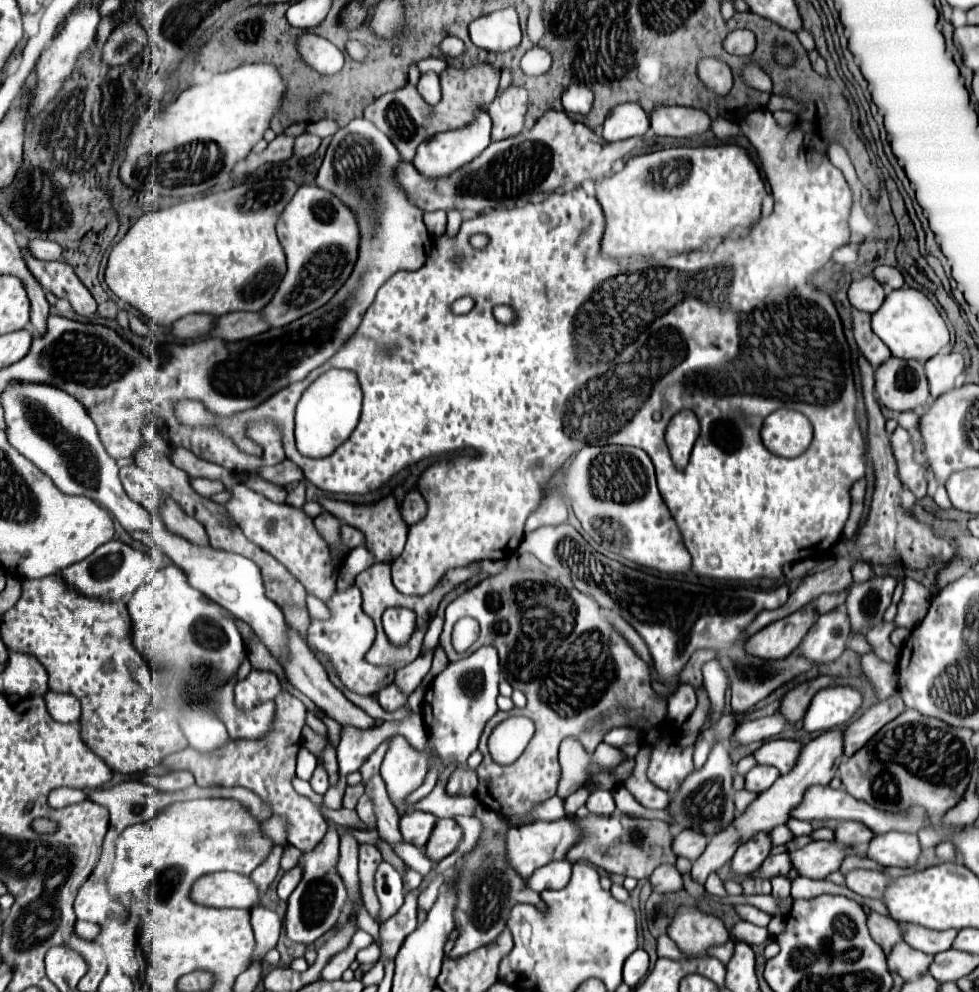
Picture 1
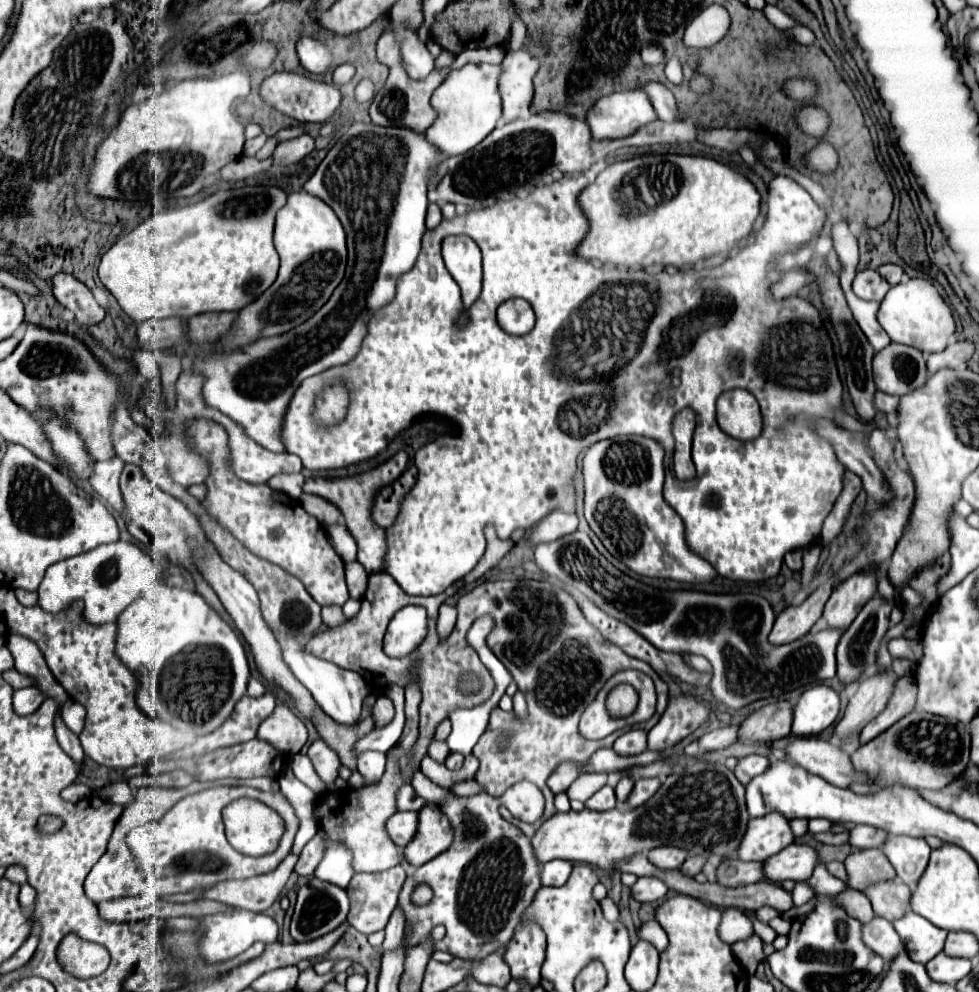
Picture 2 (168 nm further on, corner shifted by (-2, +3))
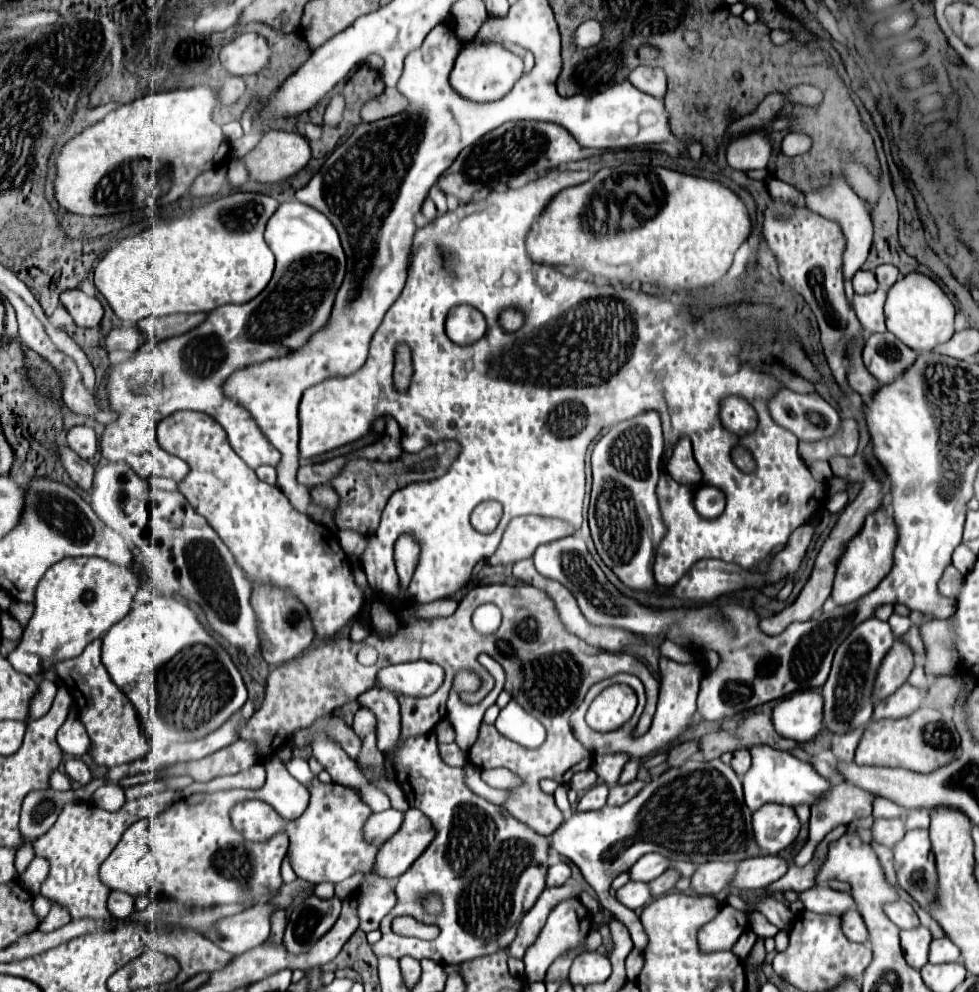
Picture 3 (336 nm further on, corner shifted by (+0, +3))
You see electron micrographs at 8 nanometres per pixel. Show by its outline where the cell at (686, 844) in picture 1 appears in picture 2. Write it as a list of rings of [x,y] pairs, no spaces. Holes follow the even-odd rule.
[[[658,847],[648,853],[648,859],[652,859],[658,869],[678,869],[686,859],[686,851],[676,847]]]

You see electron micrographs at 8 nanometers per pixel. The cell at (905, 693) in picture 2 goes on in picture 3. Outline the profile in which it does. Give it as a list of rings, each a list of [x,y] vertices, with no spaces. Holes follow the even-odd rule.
[[[904,683],[896,693],[892,693],[882,705],[874,707],[872,721],[882,721],[882,719],[902,719],[914,713],[924,699],[924,689],[912,687],[910,683]]]

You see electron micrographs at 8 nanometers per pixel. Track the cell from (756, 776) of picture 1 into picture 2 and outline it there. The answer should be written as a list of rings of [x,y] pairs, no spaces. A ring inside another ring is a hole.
[[[746,755],[742,759],[738,759],[738,765],[734,769],[734,775],[736,779],[742,783],[742,785],[748,785],[748,781],[760,773],[766,771],[768,767],[768,757],[762,757],[762,755]]]

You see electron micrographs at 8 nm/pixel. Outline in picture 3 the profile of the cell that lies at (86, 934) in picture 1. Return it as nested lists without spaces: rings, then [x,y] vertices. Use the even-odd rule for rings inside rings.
[[[110,893],[108,897],[108,909],[112,911],[112,915],[116,919],[128,919],[130,915],[136,913],[136,907],[134,907],[134,897],[128,895],[128,893]]]

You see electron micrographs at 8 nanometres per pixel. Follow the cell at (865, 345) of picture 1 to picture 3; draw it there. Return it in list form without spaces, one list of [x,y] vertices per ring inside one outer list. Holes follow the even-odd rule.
[[[882,289],[870,293],[870,295],[854,295],[852,297],[852,307],[856,311],[856,317],[860,319],[862,327],[868,333],[884,333],[886,325],[884,325],[884,299],[886,293]]]

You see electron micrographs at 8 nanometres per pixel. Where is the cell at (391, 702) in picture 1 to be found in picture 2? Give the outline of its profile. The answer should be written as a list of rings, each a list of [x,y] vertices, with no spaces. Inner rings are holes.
[[[380,695],[376,699],[372,709],[372,719],[374,719],[374,727],[384,727],[394,719],[394,705],[386,695]]]

